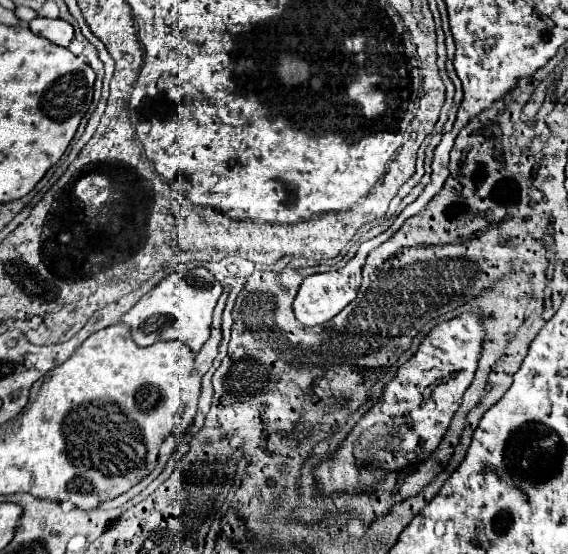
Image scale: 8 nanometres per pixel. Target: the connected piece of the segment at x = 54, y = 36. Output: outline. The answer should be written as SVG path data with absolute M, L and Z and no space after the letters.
M36 17L36 19L30 21L30 29L32 29L32 33L36 33L40 37L46 37L48 41L52 41L56 45L62 45L62 47L68 47L72 37L74 37L72 25L64 19Z

